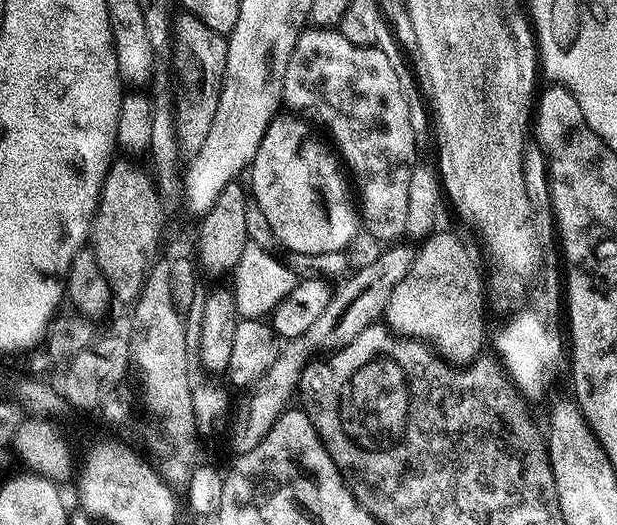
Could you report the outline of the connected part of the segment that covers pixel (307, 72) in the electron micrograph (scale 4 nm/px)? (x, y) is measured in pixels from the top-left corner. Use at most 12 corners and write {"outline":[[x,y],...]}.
{"outline":[[300,34],[283,105],[335,136],[361,221],[398,242],[417,161],[383,47]]}

